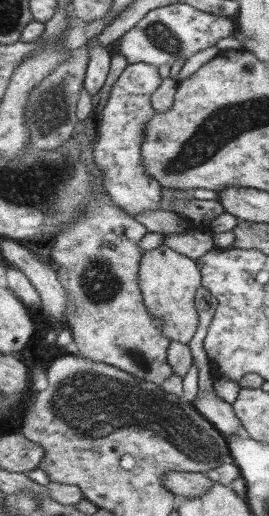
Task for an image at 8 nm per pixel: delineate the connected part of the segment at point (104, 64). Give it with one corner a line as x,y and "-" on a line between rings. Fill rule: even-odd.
99,44
89,47
82,88
93,96
105,84
110,67
110,49

